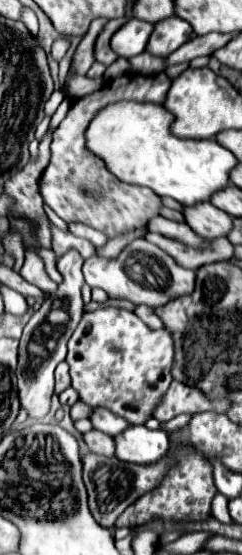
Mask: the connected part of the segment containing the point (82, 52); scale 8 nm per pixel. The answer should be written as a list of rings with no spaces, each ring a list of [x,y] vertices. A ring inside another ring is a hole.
[[[97,18],[95,22],[91,22],[87,34],[83,36],[83,40],[79,42],[79,46],[77,46],[77,50],[75,50],[75,56],[73,56],[69,74],[77,74],[77,76],[85,76],[85,74],[87,74],[87,70],[89,70],[91,64],[95,62],[95,58],[93,58],[95,38],[97,38],[97,34],[101,32],[101,28],[105,26],[105,22],[107,22],[107,20],[101,20],[101,18]]]

